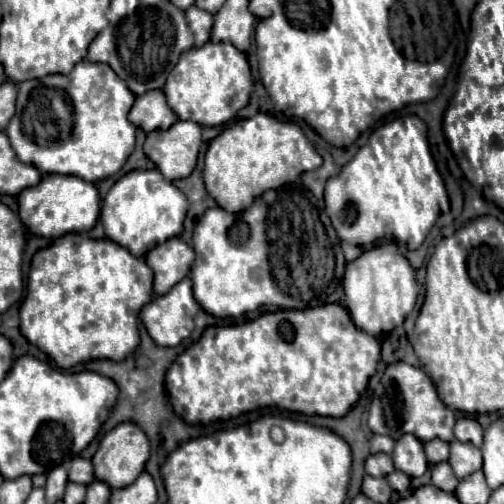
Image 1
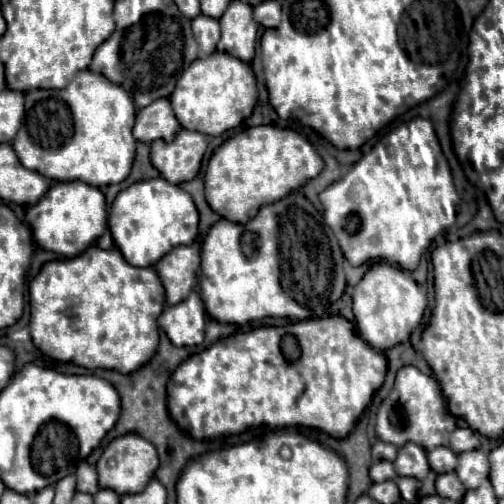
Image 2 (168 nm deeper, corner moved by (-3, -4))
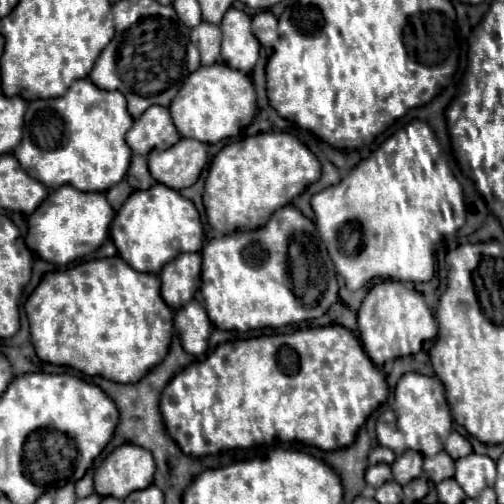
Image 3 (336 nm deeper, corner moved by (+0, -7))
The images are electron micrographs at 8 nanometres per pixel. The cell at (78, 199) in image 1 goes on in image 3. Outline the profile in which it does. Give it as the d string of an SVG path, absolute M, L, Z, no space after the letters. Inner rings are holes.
M61 186L43 200L43 204L29 216L25 242L43 260L65 266L91 252L95 252L109 236L109 224L115 212L107 204L103 192L77 192L73 186Z

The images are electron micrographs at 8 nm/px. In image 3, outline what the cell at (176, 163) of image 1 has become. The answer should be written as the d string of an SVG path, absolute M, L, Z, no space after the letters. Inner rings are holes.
M181 138L175 146L167 150L149 152L151 176L173 190L181 190L195 184L205 162L207 162L205 144L191 138Z

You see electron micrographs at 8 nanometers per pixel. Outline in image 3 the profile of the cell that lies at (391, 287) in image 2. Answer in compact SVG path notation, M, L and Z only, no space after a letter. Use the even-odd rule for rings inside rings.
M397 280L377 282L363 298L361 308L357 312L357 320L365 352L377 366L383 366L387 360L415 354L421 350L425 340L437 336L437 322L431 310L427 308L423 296L415 288Z

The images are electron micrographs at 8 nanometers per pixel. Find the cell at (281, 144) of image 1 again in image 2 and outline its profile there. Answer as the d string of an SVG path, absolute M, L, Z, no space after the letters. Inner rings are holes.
M274 125L250 127L224 141L210 157L204 177L206 201L220 217L244 223L256 217L262 205L300 189L306 181L318 177L322 169L322 157L300 133Z

